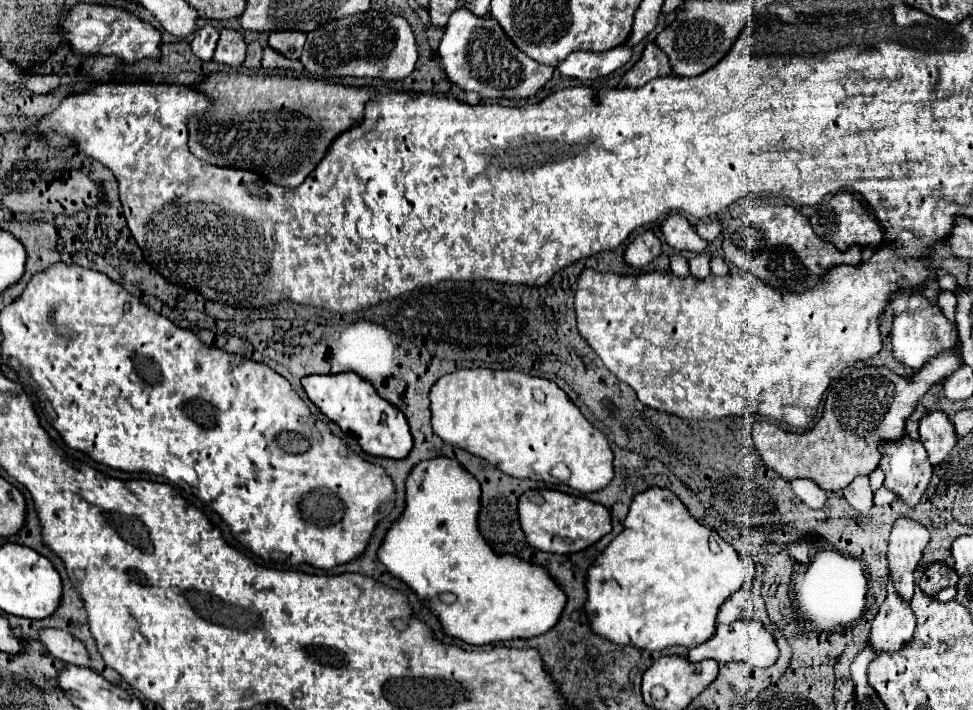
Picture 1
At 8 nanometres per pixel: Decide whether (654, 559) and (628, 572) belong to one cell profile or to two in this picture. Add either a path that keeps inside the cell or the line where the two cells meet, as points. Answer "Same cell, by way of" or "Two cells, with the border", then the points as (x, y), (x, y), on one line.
Same cell, by way of (629, 572)

